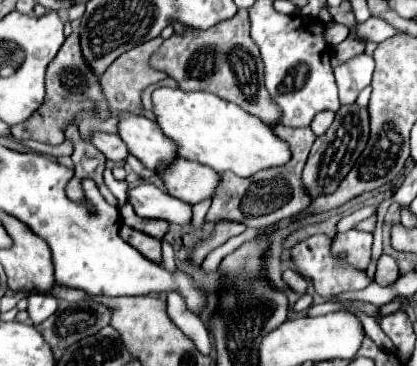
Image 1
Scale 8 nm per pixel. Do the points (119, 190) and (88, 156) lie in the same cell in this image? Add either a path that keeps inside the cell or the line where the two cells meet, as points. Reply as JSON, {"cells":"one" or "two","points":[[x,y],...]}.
{"cells":"two","points":[[105,169],[103,174],[105,184],[112,192],[112,195],[118,200],[118,206]]}

